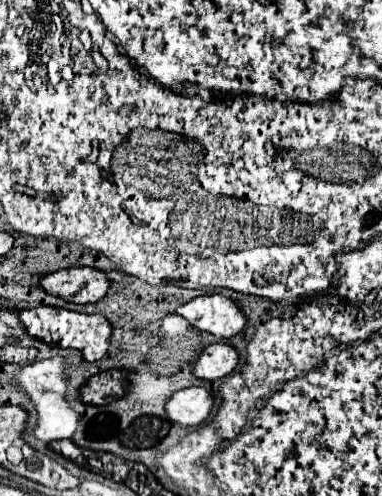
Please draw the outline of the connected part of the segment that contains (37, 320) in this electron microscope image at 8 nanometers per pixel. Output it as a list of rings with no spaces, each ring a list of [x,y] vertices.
[[[35,307],[35,309],[23,309],[19,313],[21,323],[27,327],[27,333],[45,341],[57,341],[61,347],[73,347],[83,351],[83,357],[93,363],[97,359],[101,359],[111,343],[111,333],[113,327],[111,323],[95,313],[95,315],[85,315],[85,313],[77,313],[77,311],[69,311],[69,309],[61,309],[61,307]]]

